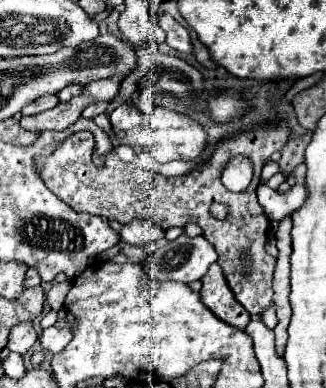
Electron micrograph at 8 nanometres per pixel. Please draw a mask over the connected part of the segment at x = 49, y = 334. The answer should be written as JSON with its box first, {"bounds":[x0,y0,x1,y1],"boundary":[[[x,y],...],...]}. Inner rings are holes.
{"bounds":[39,326,73,354],"boundary":[[[51,326],[51,328],[47,328],[47,330],[41,332],[39,342],[43,344],[45,350],[49,350],[49,352],[55,354],[55,352],[61,352],[71,342],[71,338],[73,338],[71,330],[61,330],[57,326]]]}

